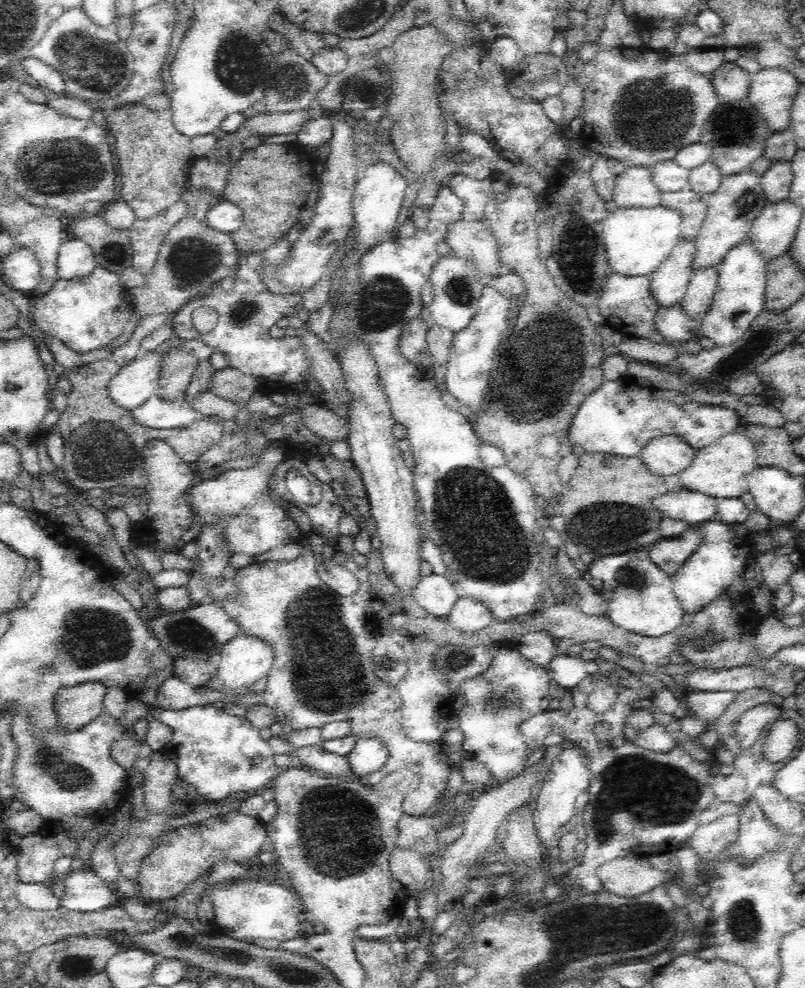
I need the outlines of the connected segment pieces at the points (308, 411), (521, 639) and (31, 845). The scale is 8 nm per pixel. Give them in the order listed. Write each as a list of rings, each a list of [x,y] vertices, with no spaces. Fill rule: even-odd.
[[[300,404],[298,409],[302,411],[302,420],[308,430],[318,434],[326,440],[344,440],[348,436],[350,423],[348,418],[340,417],[334,410],[328,409],[323,404]]]
[[[547,631],[524,632],[524,635],[519,636],[514,642],[522,656],[546,669],[554,658],[556,643]]]
[[[45,819],[40,830],[22,837],[22,841],[17,845],[18,856],[16,874],[20,882],[34,883],[44,882],[44,880],[54,879],[54,862],[60,856],[72,856],[78,848],[76,839],[72,840],[70,835],[66,834],[60,822],[52,819]]]

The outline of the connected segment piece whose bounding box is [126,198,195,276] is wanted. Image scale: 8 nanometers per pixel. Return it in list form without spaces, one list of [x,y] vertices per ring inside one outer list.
[[[180,198],[162,213],[146,220],[136,219],[132,226],[126,229],[126,235],[132,245],[133,267],[137,272],[144,276],[150,274],[163,237],[188,211],[195,212],[189,209],[184,198]]]

